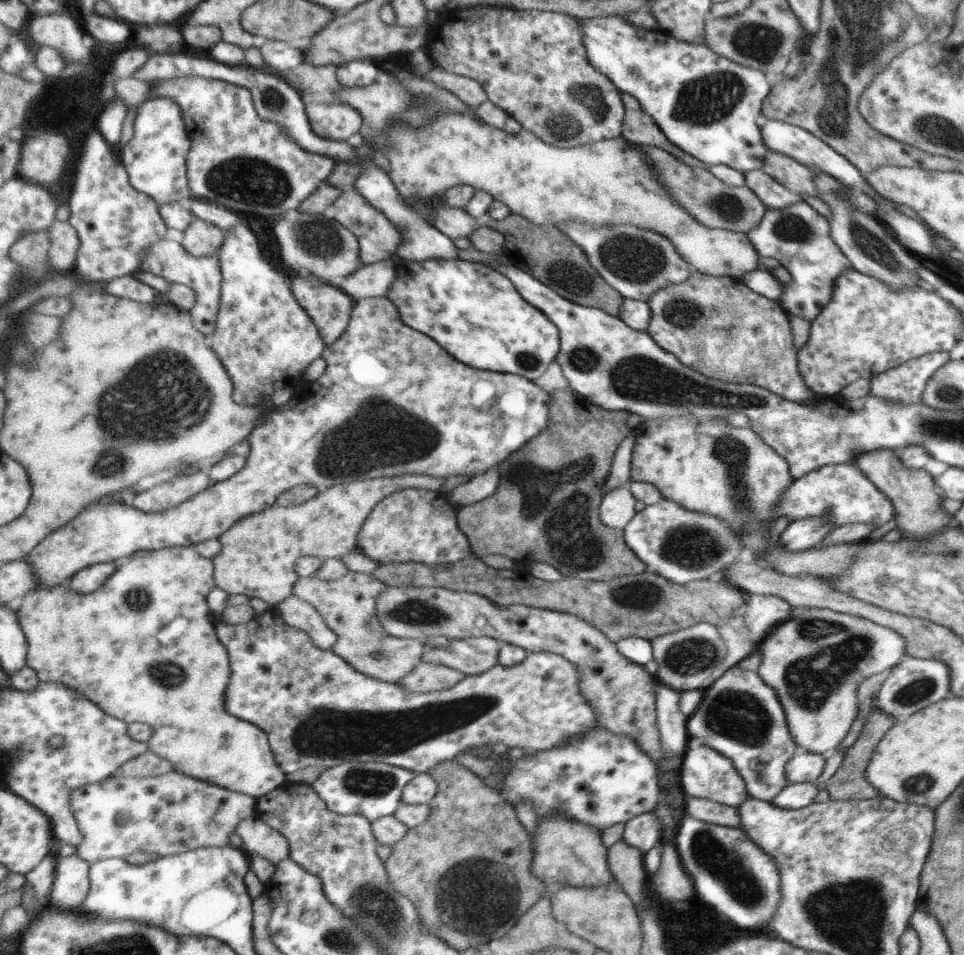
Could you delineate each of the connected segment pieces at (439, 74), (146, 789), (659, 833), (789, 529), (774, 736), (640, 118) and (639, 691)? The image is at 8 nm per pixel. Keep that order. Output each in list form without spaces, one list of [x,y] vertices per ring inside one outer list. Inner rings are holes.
[[[435,65],[434,69],[431,69],[426,76],[434,83],[450,90],[473,110],[479,108],[483,102],[487,102],[487,91],[483,88],[483,85],[475,79],[444,71],[437,65]]]
[[[177,769],[161,777],[111,775],[101,782],[93,782],[72,792],[71,806],[82,835],[86,837],[76,846],[76,852],[82,859],[95,864],[107,858],[127,858],[135,852],[171,856],[203,847],[226,847],[231,844],[231,836],[235,836],[239,824],[257,815],[259,802],[254,796],[219,787]]]
[[[654,811],[644,812],[634,816],[624,824],[622,839],[634,846],[641,854],[645,850],[651,850],[659,843],[663,836],[663,826]]]
[[[813,517],[790,522],[778,535],[778,542],[791,553],[804,551],[817,544],[834,526]]]
[[[736,665],[726,667],[720,677],[701,693],[702,699],[697,710],[688,716],[689,720],[686,719],[686,734],[731,760],[739,776],[745,781],[746,791],[751,799],[770,803],[783,787],[790,784],[786,779],[786,764],[799,750],[799,746],[791,736],[785,709],[778,699],[778,693],[756,672],[744,671]]]
[[[621,94],[621,102],[625,106],[623,124],[621,124],[621,138],[625,141],[661,149],[690,167],[698,166],[704,170],[710,168],[700,161],[691,160],[687,152],[671,144],[671,141],[666,139],[666,135],[655,124],[654,119],[647,112],[643,112],[643,108],[632,96]]]
[[[389,587],[378,596],[378,617],[383,626],[393,636],[417,639],[427,642],[431,637],[444,636],[461,639],[463,637],[494,637],[500,642],[518,646],[526,652],[553,653],[571,661],[581,673],[582,695],[594,708],[598,717],[598,726],[620,737],[633,737],[642,748],[653,758],[656,772],[659,772],[659,762],[662,756],[661,737],[657,734],[657,679],[653,670],[634,661],[627,660],[607,636],[589,622],[573,614],[549,609],[538,609],[525,605],[497,604],[487,596],[467,591],[452,591],[441,587]]]

